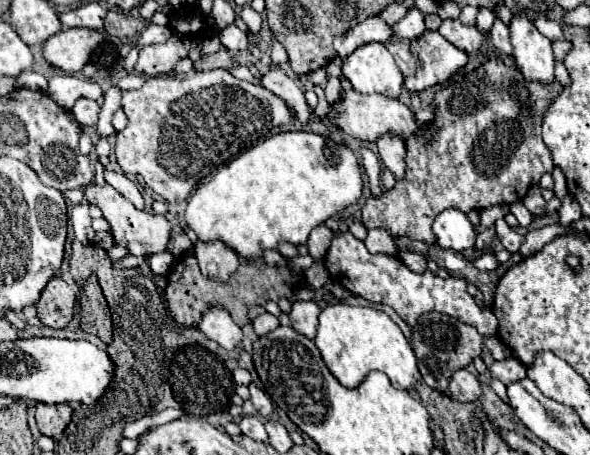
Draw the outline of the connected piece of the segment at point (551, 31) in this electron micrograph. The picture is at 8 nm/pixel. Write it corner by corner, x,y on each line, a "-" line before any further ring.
535,19
533,23
535,23
535,27
537,27
545,37
549,37
551,41
565,39
563,29
561,29
561,25
559,25
557,21
549,21
549,19

